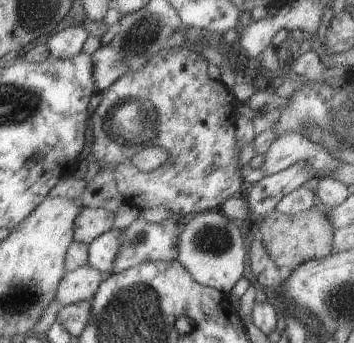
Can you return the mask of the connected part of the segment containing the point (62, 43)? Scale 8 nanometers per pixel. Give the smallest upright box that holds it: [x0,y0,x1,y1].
[46,27,88,59]

